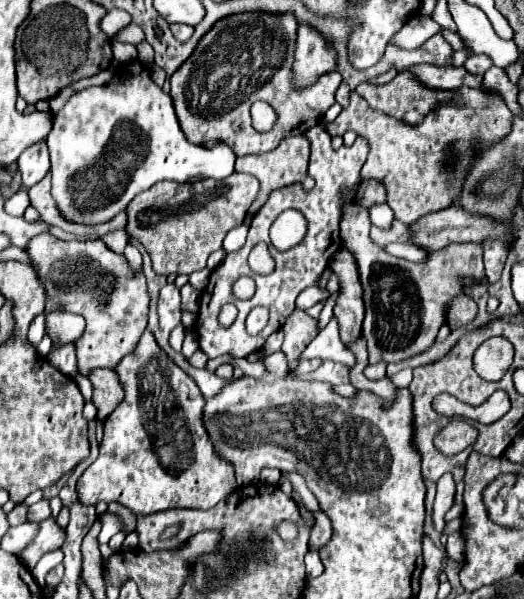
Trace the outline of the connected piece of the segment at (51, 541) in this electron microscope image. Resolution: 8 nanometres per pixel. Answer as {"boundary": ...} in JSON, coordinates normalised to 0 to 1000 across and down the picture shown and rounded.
{"boundary":[[[84,868],[84,871],[76,875],[76,888],[73,888],[69,902],[65,902],[65,905],[46,918],[46,925],[42,925],[46,942],[50,942],[53,948],[69,945],[73,932],[80,932],[88,922],[111,918],[111,915],[118,912],[122,895],[126,895],[126,891],[122,891],[118,881],[111,881],[111,878],[95,881],[95,878],[92,878],[92,868]]]}

